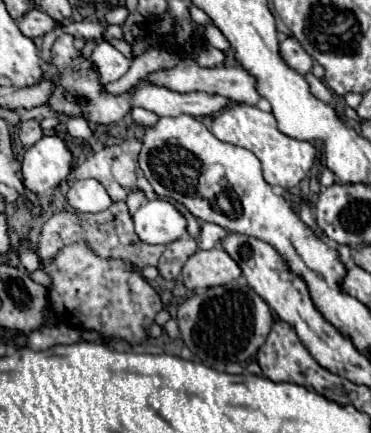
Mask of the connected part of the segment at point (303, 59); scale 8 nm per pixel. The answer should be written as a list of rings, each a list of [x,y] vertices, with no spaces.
[[[288,37],[286,41],[280,43],[280,55],[282,59],[292,67],[296,69],[300,75],[306,75],[310,69],[312,69],[312,57],[304,51],[304,47],[300,47],[300,41],[298,39],[292,39]]]

